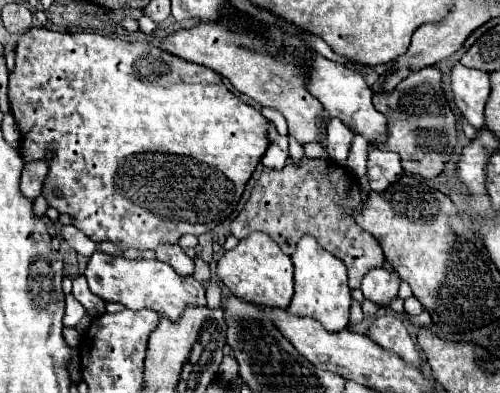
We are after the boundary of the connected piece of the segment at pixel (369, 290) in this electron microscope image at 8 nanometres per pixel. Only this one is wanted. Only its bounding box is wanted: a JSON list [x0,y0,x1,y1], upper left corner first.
[361,267,401,307]

